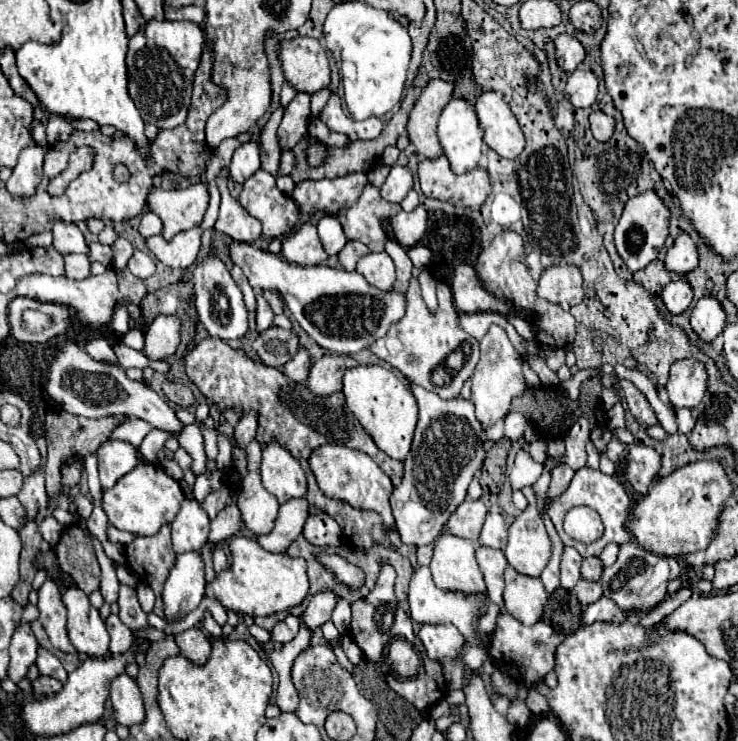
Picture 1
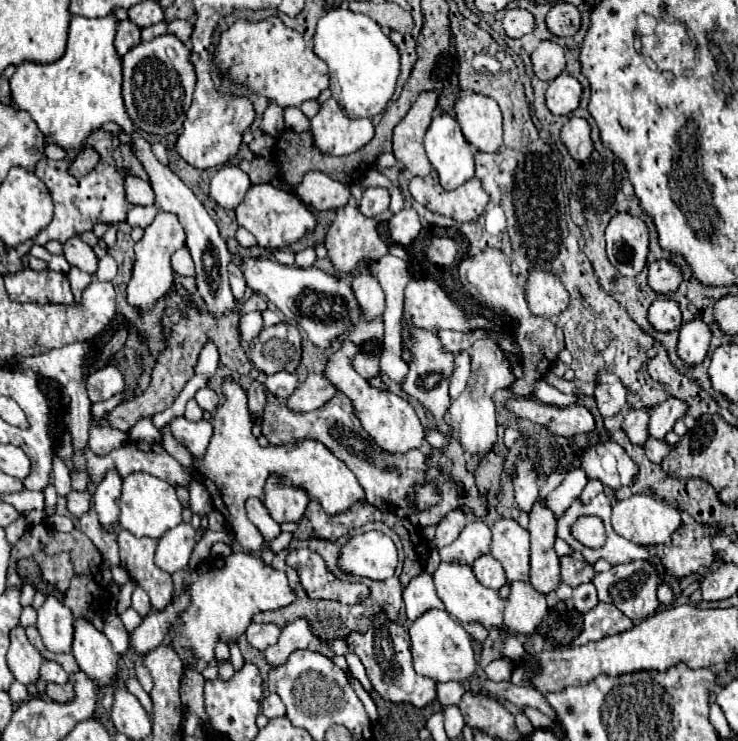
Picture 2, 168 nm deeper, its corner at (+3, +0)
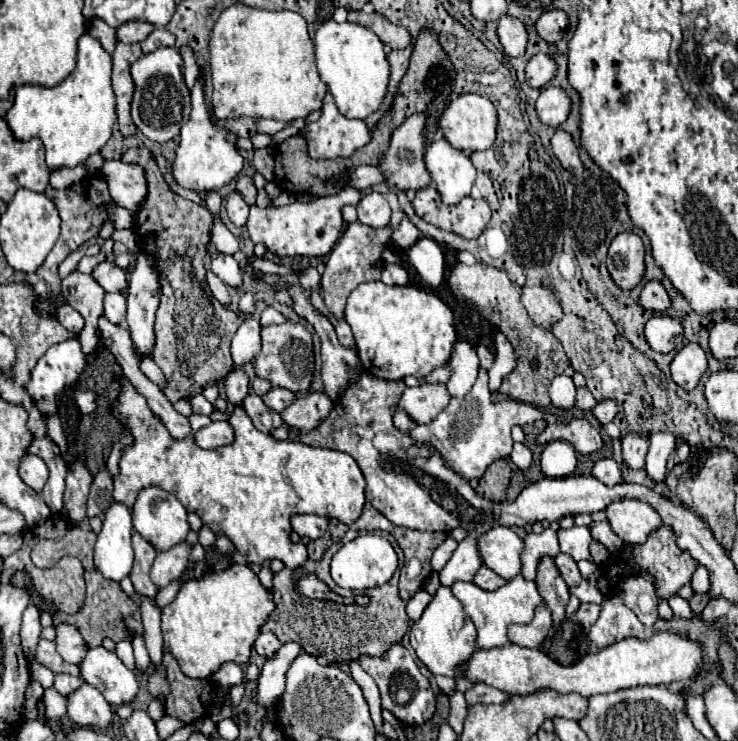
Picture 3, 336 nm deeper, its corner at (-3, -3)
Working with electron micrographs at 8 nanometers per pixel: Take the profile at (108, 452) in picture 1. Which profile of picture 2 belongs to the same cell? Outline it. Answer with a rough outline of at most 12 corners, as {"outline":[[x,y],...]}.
{"outline":[[108,469],[94,491],[100,523],[112,529],[118,523],[122,479]]}

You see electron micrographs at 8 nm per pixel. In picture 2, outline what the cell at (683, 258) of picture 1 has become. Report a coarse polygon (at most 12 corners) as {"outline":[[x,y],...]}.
{"outline":[[670,259],[648,267],[648,285],[662,295],[682,283],[682,267]]}

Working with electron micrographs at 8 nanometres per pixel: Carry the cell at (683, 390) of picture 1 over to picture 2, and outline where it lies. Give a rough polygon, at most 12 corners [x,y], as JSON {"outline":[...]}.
{"outline":[[668,397],[654,407],[650,437],[664,439],[684,417],[688,403]]}

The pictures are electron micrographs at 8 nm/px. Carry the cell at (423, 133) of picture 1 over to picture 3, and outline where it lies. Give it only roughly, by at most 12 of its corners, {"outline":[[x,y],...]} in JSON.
{"outline":[[424,114],[406,118],[378,168],[400,192],[430,186]]}

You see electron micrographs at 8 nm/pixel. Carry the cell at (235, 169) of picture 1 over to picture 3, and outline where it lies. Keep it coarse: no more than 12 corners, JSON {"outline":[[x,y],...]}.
{"outline":[[238,192],[226,202],[230,222],[242,228],[248,216],[248,204]]}

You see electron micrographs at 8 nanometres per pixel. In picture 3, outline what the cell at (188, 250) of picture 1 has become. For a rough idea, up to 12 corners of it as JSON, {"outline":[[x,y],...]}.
{"outline":[[208,268],[208,286],[222,304],[232,300],[228,288],[214,272]]}

